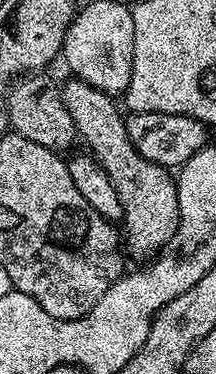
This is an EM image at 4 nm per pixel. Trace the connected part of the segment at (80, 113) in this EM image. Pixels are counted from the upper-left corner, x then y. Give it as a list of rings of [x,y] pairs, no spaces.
[[[64,81],[61,86],[65,108],[69,108],[76,135],[88,146],[84,147],[110,176],[115,191],[119,194],[119,203],[123,205],[121,226],[125,231],[126,249],[127,246],[131,249],[133,257],[143,258],[139,260],[150,259],[158,255],[179,227],[179,187],[176,179],[168,167],[145,160],[145,156],[141,156],[141,152],[133,148],[124,115],[119,115],[119,110],[115,107],[116,99],[112,95],[84,82],[70,81]]]

